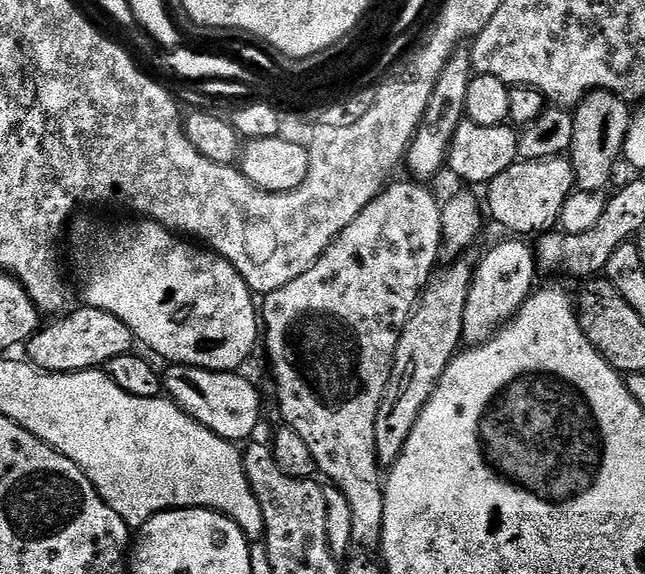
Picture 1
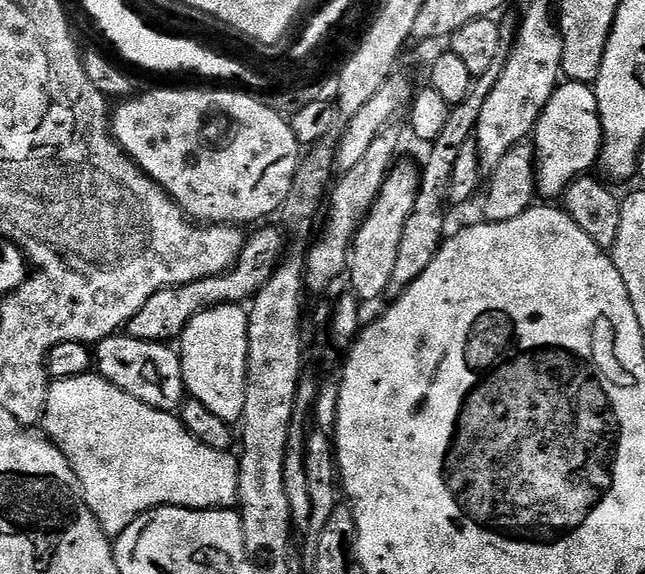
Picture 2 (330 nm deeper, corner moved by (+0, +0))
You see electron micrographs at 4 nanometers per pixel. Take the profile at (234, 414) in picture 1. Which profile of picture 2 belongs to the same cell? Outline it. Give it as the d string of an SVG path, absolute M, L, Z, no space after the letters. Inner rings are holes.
M126 334L108 336L95 345L94 368L105 380L118 386L118 390L138 398L138 402L146 402L146 406L157 408L159 412L175 413L185 403L180 357L177 349L167 343L155 344Z

